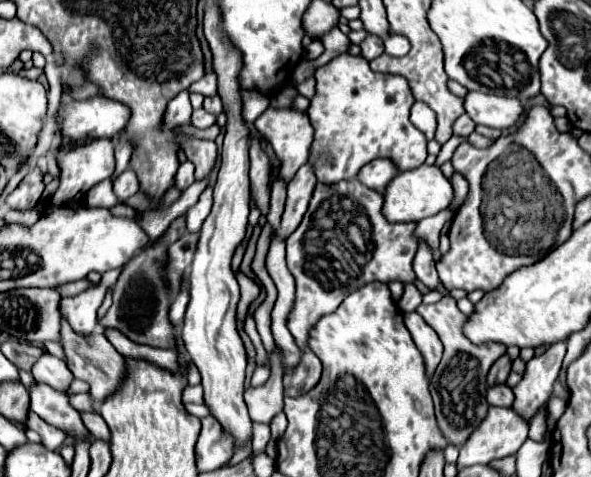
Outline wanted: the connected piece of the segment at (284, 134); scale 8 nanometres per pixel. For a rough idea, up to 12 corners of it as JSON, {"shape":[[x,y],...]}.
{"shape":[[269,106],[255,126],[289,182],[307,162],[313,128],[295,108]]}

